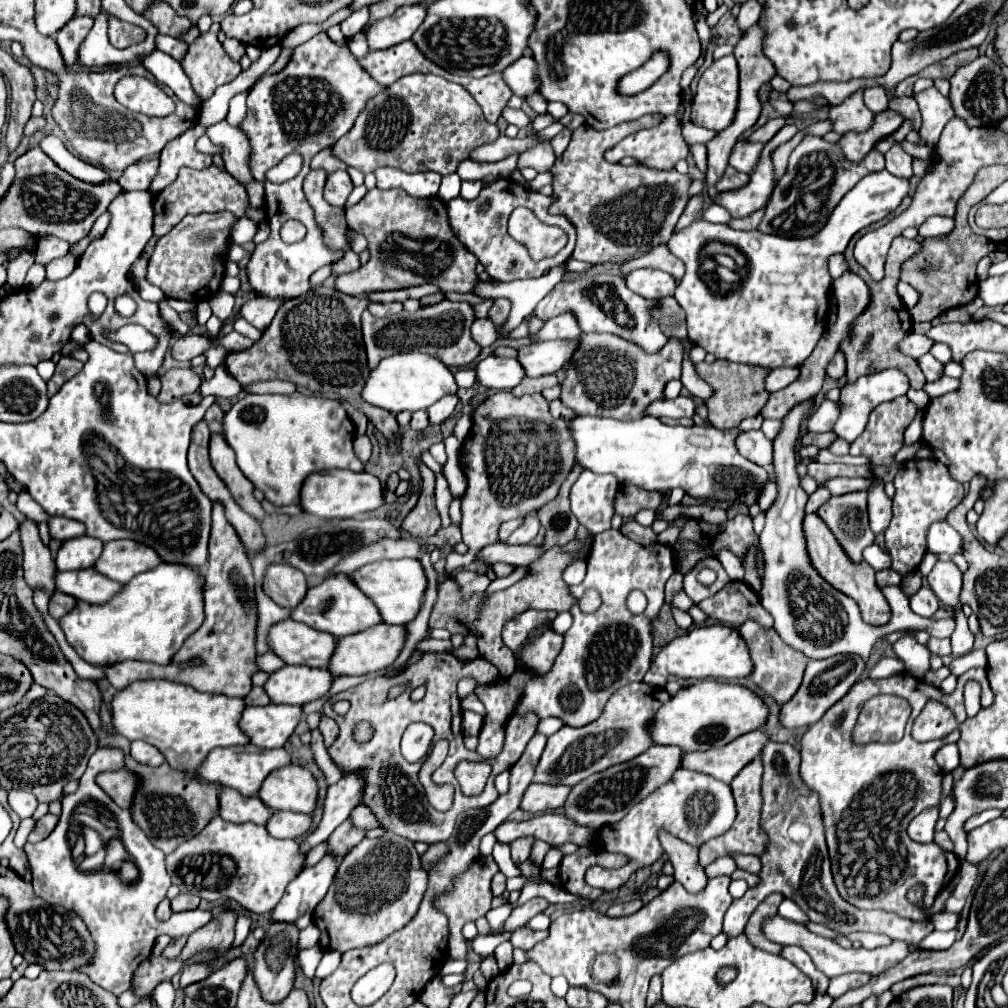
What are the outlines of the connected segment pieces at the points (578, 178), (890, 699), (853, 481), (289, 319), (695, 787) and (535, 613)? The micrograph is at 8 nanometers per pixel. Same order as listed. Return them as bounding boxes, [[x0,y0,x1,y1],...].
[[549,114,691,264],[855,696,911,742],[825,478,875,496],[225,286,403,452],[585,768,735,890],[503,610,557,652]]

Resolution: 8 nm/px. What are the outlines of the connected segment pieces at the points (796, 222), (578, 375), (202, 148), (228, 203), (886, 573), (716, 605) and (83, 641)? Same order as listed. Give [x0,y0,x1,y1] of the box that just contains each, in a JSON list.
[[759,134,885,238],[561,334,683,420],[196,135,222,154],[153,164,251,236],[877,568,901,588],[697,582,773,626],[59,562,205,668]]

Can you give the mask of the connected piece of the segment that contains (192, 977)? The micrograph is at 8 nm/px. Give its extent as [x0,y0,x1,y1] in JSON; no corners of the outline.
[181,962,211,988]

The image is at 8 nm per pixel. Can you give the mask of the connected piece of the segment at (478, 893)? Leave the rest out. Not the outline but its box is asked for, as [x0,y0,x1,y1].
[437,856,499,960]

